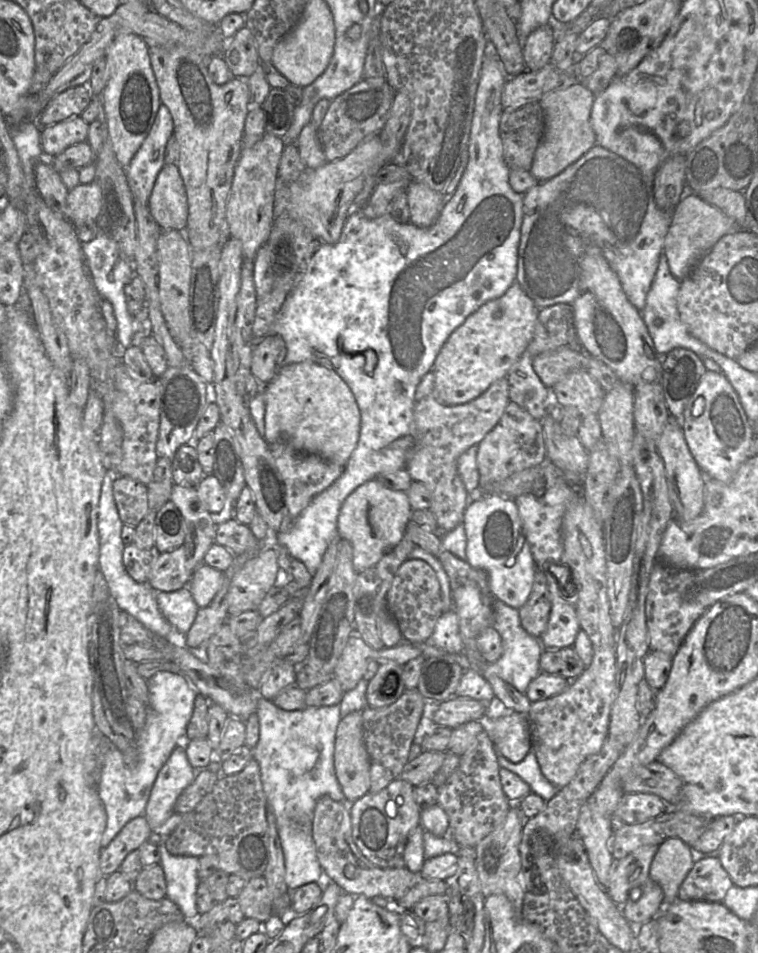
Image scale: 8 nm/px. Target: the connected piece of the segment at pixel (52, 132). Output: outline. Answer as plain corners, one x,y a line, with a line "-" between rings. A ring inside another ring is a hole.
80,116
40,128
44,155
54,157
69,146
87,141
89,124

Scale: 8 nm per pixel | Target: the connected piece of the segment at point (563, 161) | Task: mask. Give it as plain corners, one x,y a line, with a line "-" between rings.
574,81
549,92
538,102
544,112
545,129
530,169
538,182
561,173
596,146
596,135
590,121
594,99
595,95
587,87

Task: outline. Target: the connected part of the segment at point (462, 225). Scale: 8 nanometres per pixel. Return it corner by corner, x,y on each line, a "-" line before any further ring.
488,41
476,94
467,148
469,153
468,165
453,195
447,197
437,221
430,227
422,228
411,222
400,223
391,214
378,218
368,218
362,213
362,210
354,208
345,220
339,240
335,244
322,243
308,260
304,272
298,272
296,285
285,299
270,327
269,334
280,335
286,344
287,354
282,365
311,361
332,369
348,385
360,410
359,439
344,467
342,475
328,488
316,495
288,529
280,529
277,533
277,548
285,549
291,558
300,560
312,576
318,570
329,544
334,539
339,538
337,533
337,519
345,499
358,486
375,479
378,475
406,467
417,440
417,430
414,421
414,397
416,389
423,376
432,371
435,360
450,335
463,324
469,315
477,311
486,302
501,297
514,282
517,282
518,248
523,221
523,195
516,193
510,186
510,167
504,159
499,131
500,120
504,111
502,93
507,79
508,75
505,72
497,49
492,42

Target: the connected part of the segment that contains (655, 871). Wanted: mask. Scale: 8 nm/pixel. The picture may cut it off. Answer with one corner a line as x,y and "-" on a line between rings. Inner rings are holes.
670,837
659,846
649,878
661,887
664,906
677,899
680,885
697,861
692,860
692,849
679,838

